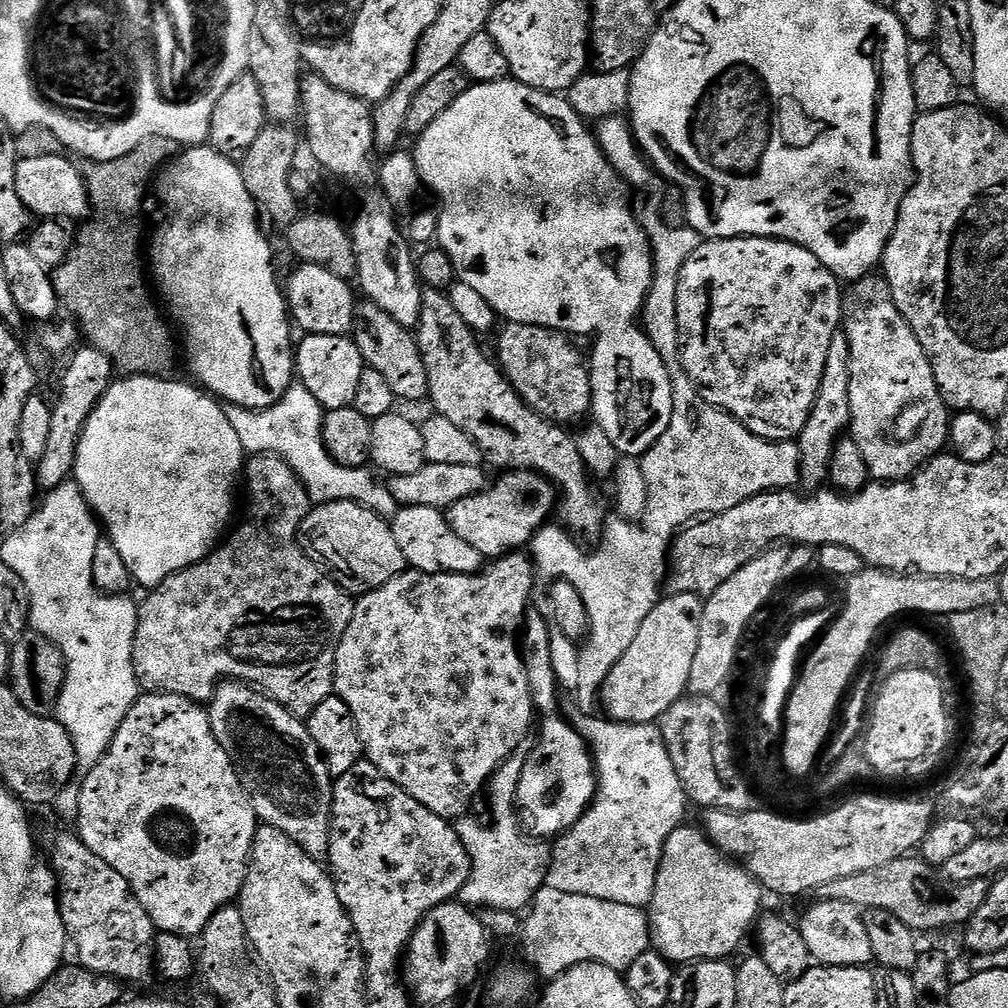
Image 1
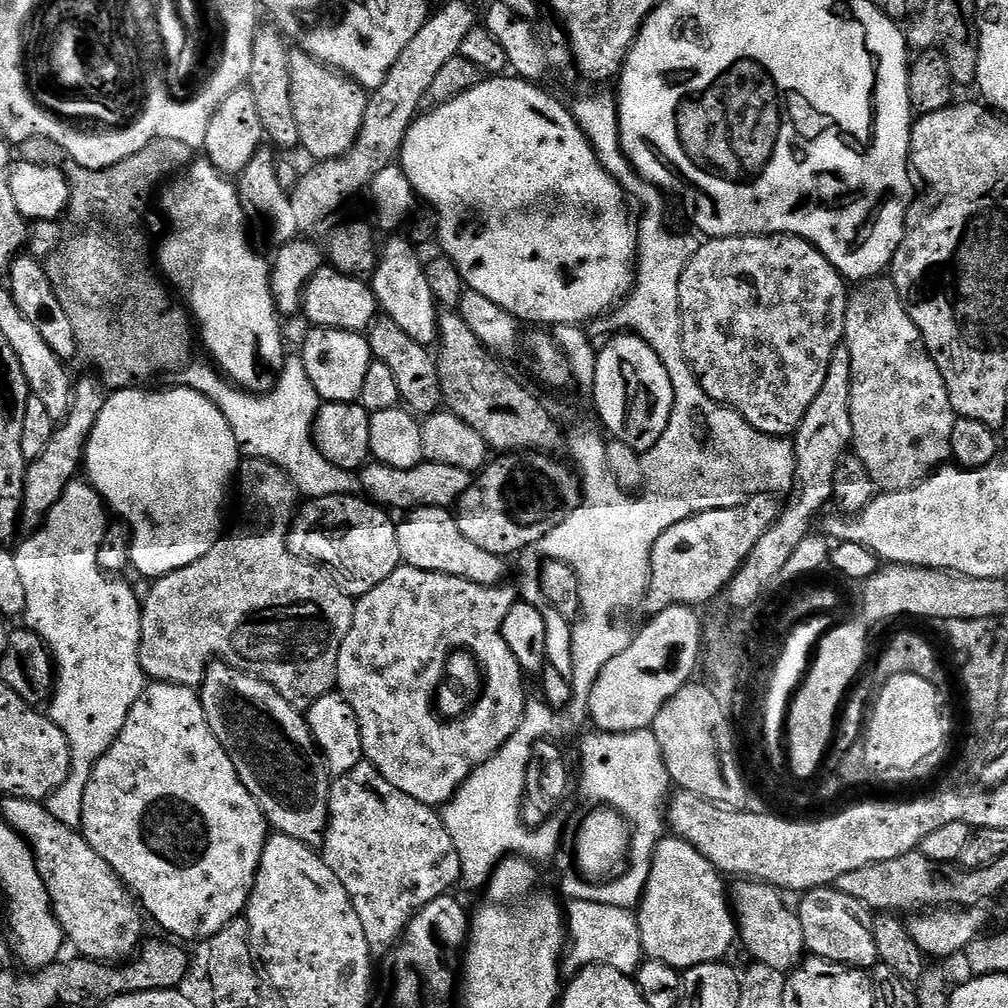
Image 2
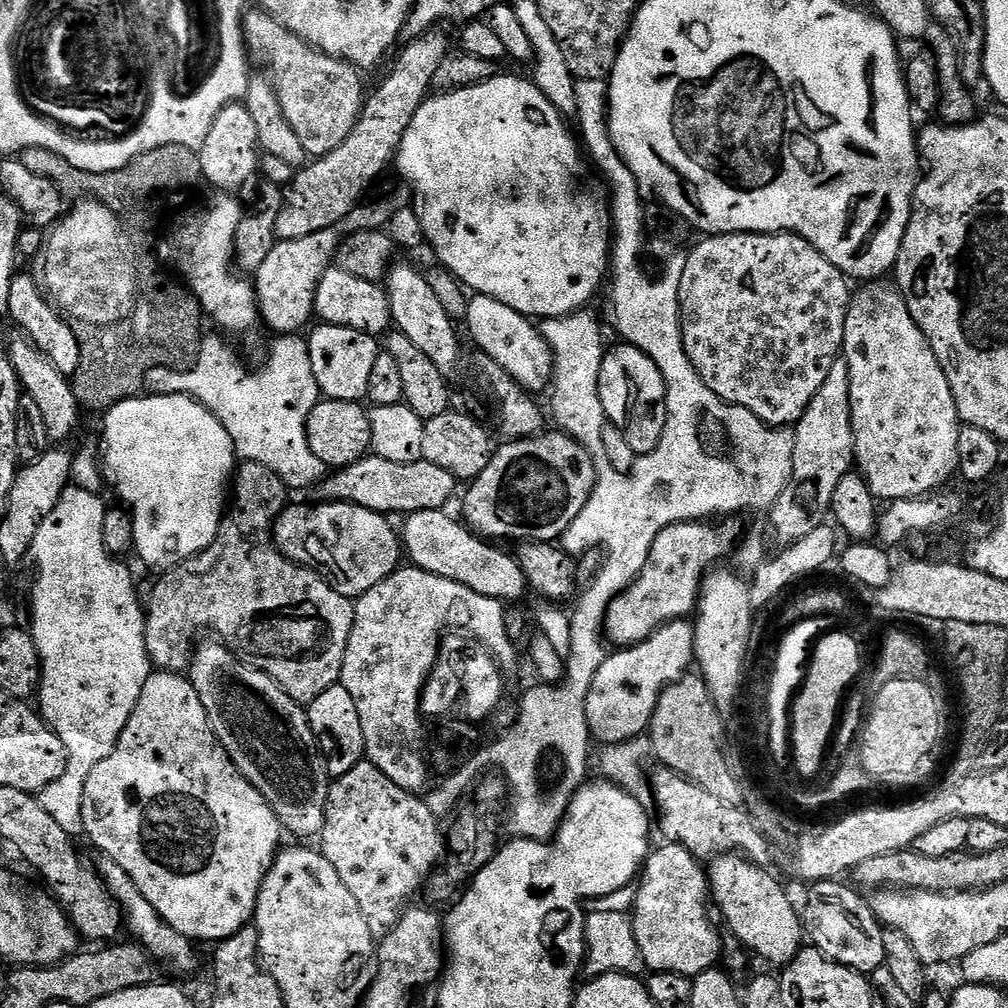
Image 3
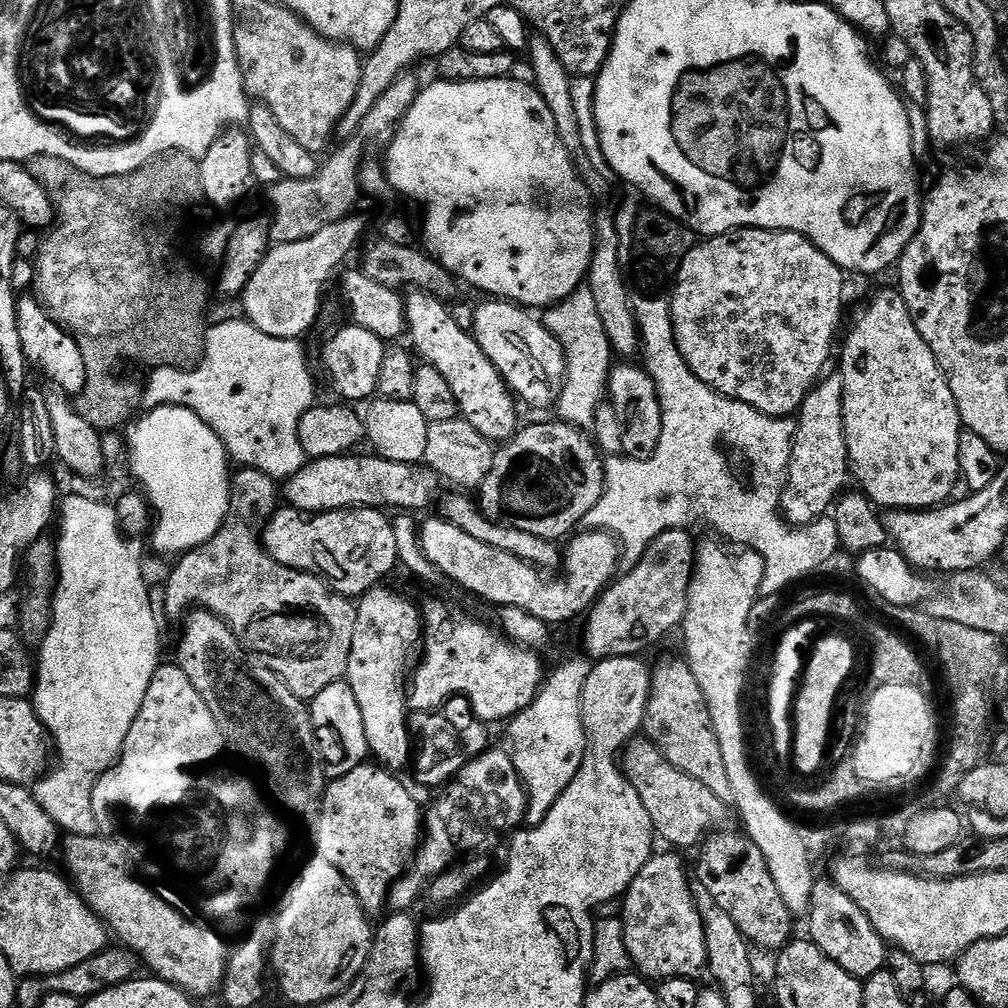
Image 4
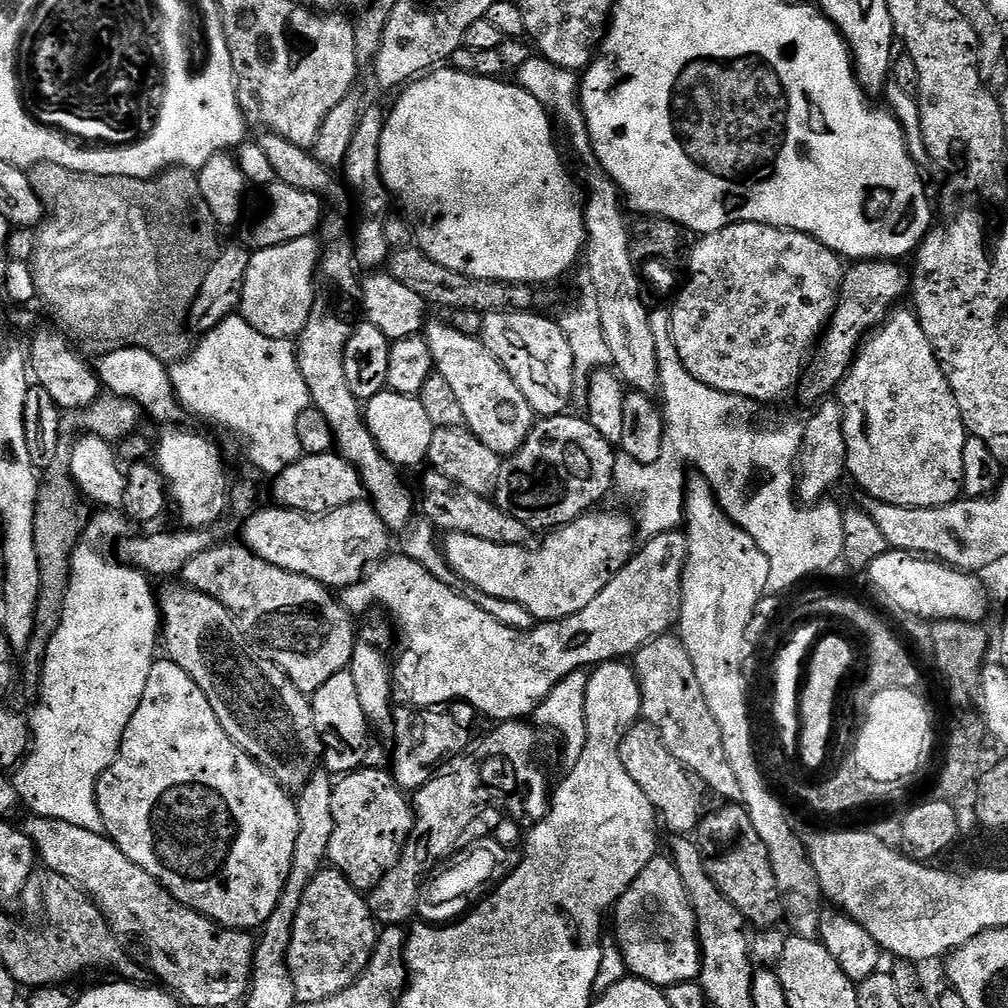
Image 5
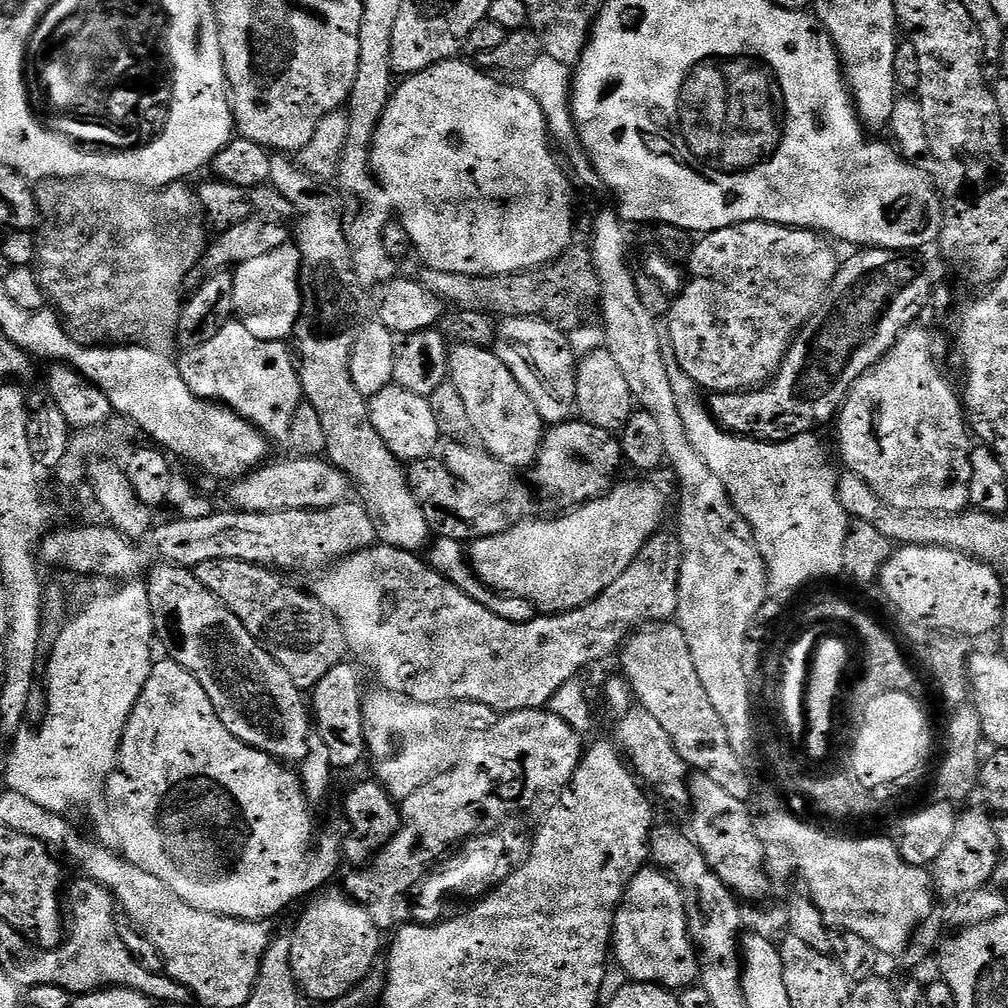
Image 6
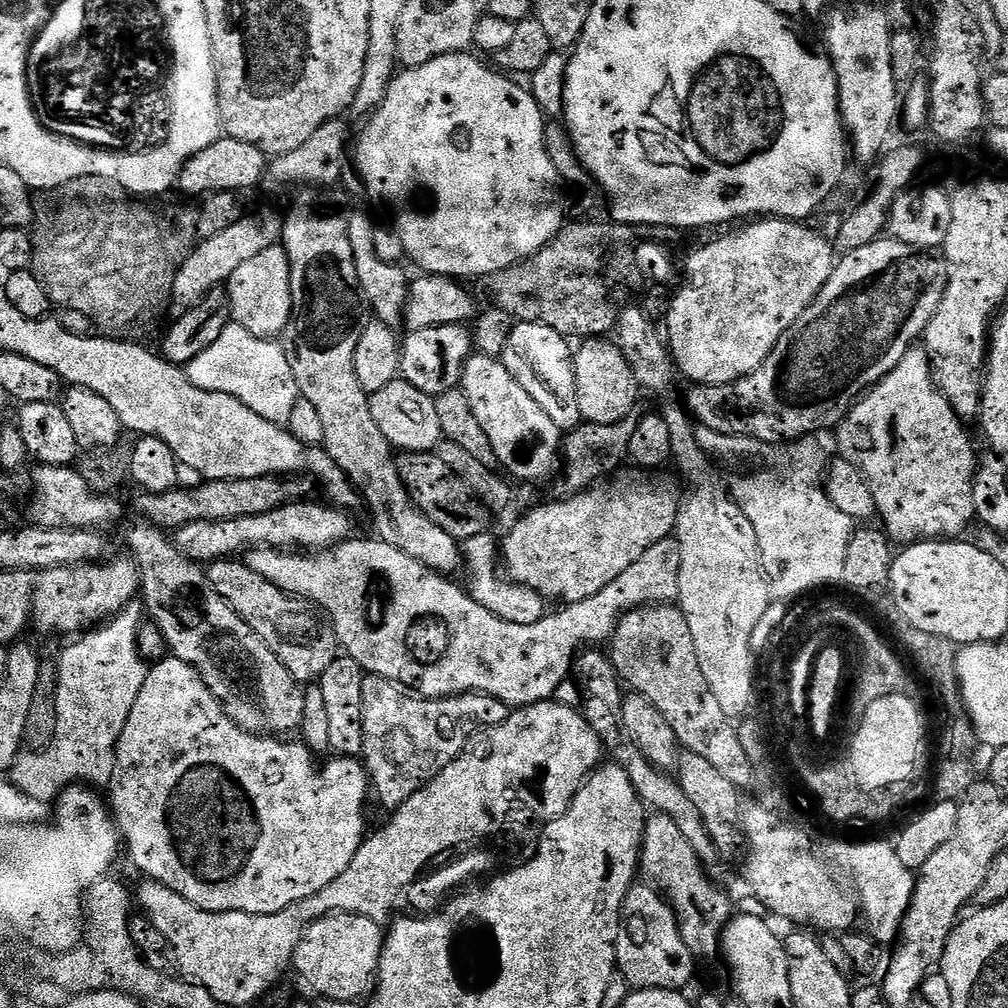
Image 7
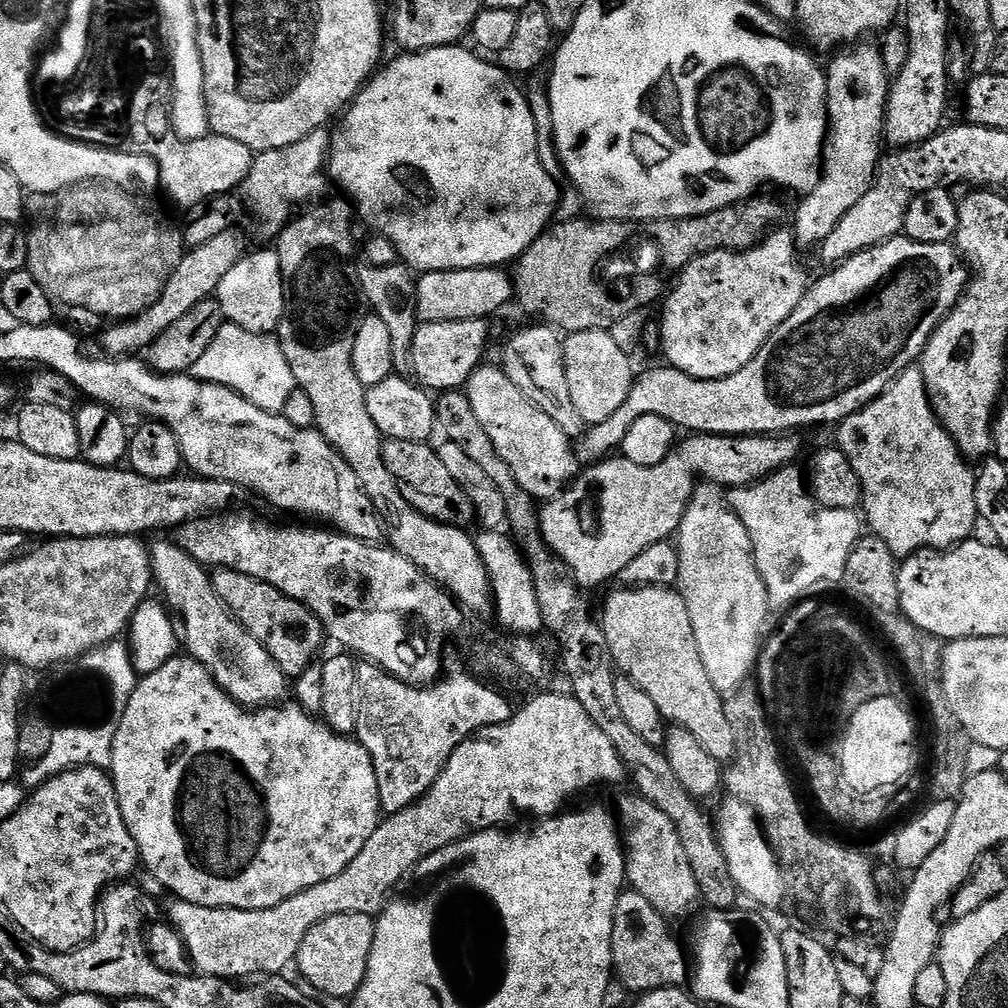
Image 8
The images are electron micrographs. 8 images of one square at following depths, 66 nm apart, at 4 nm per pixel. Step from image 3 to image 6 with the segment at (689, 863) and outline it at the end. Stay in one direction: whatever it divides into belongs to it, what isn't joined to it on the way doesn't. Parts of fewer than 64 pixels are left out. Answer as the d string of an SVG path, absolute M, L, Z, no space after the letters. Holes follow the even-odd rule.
M645 866L633 876L620 906L616 910L616 920L612 923L612 946L615 963L623 970L629 981L637 984L656 984L669 990L683 990L697 983L700 961L688 932L688 915L684 909L684 893L672 877L655 866Z

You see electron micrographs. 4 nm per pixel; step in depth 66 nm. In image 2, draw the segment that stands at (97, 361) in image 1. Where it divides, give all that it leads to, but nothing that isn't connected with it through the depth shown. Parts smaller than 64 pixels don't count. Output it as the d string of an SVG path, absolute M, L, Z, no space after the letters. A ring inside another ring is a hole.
M90 374L90 376L82 377L81 380L79 377L75 381L72 405L66 414L66 418L57 423L54 434L50 438L50 446L46 446L46 450L42 450L42 454L38 454L38 458L31 460L26 470L24 507L22 509L22 528L25 528L25 533L31 534L43 524L46 517L50 514L50 510L54 510L58 498L62 498L66 486L70 486L70 482L77 479L79 472L76 471L81 471L84 462L84 452L88 449L88 443L90 442L90 434L94 430L94 426L98 426L98 414L102 414L102 406L108 401L108 398L109 393L98 375Z

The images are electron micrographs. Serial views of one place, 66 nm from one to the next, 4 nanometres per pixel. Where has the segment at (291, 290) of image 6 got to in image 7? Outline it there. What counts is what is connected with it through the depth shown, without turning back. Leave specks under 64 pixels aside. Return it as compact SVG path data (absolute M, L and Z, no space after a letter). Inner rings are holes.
M277 246L270 250L262 250L262 254L257 254L255 258L250 258L239 268L234 270L232 277L228 279L226 285L232 320L240 324L250 334L255 336L267 336L276 338L283 333L284 327L290 322L292 313L292 295L290 294L290 262L286 258L286 250L283 246Z

